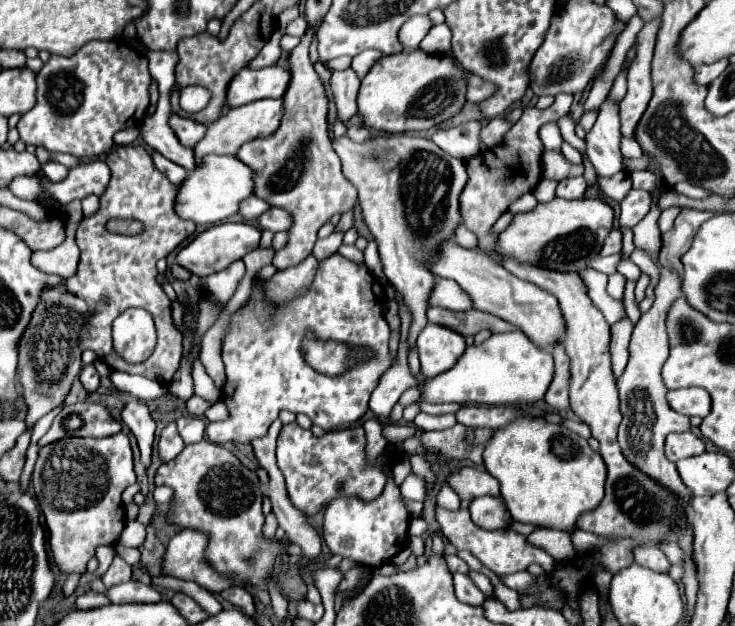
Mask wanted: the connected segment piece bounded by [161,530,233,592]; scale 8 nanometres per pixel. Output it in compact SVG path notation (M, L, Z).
M181 530L171 540L161 560L161 572L165 576L175 576L181 580L193 580L199 586L221 592L223 588L233 587L231 580L223 580L217 572L213 572L205 560L203 550L207 546L207 538L197 530Z

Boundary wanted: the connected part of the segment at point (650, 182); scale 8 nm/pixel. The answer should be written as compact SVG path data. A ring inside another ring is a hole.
M648 170L631 172L629 177L632 182L632 187L635 189L644 189L652 192L655 187L656 176Z

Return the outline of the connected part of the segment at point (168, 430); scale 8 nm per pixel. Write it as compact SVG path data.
M175 422L167 424L161 438L159 438L159 444L157 444L157 450L159 450L159 458L161 462L169 462L169 460L175 460L175 456L183 450L183 440L181 436L177 434L177 428L175 428Z

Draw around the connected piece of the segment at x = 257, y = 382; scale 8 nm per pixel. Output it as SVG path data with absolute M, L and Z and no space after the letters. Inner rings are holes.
M335 252L319 262L309 290L283 304L269 300L263 280L255 276L251 296L231 314L221 344L227 374L223 400L229 408L229 420L217 426L209 424L209 440L215 444L249 444L265 436L279 410L307 414L323 430L361 420L367 412L369 394L377 386L379 376L391 366L387 344L389 326L383 318L383 288L379 284L377 290L377 280L369 274L367 266L355 266ZM307 332L313 332L317 340L343 342L349 348L369 348L373 350L373 358L357 362L349 372L339 376L325 376L305 362L301 346Z

